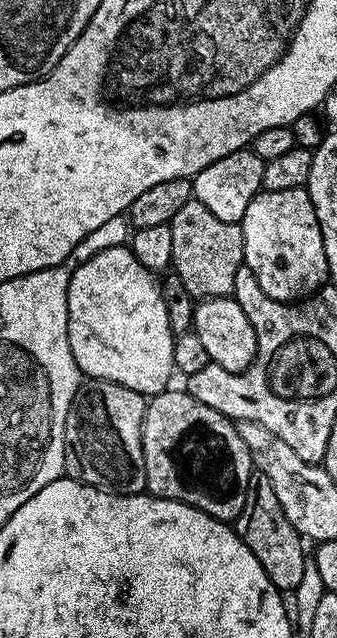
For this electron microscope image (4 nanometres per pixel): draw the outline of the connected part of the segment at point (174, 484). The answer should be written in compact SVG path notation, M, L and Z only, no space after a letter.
M185 389L175 390L147 399L143 422L147 491L156 499L188 503L224 521L238 520L247 509L253 487L249 445L241 441L241 433L232 420L217 413L217 409L209 409Z

